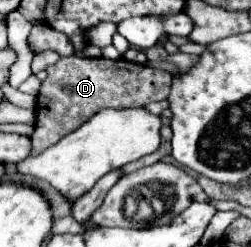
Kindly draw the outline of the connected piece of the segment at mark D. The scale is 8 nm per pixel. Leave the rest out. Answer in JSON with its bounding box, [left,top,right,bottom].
[31,57,171,153]

